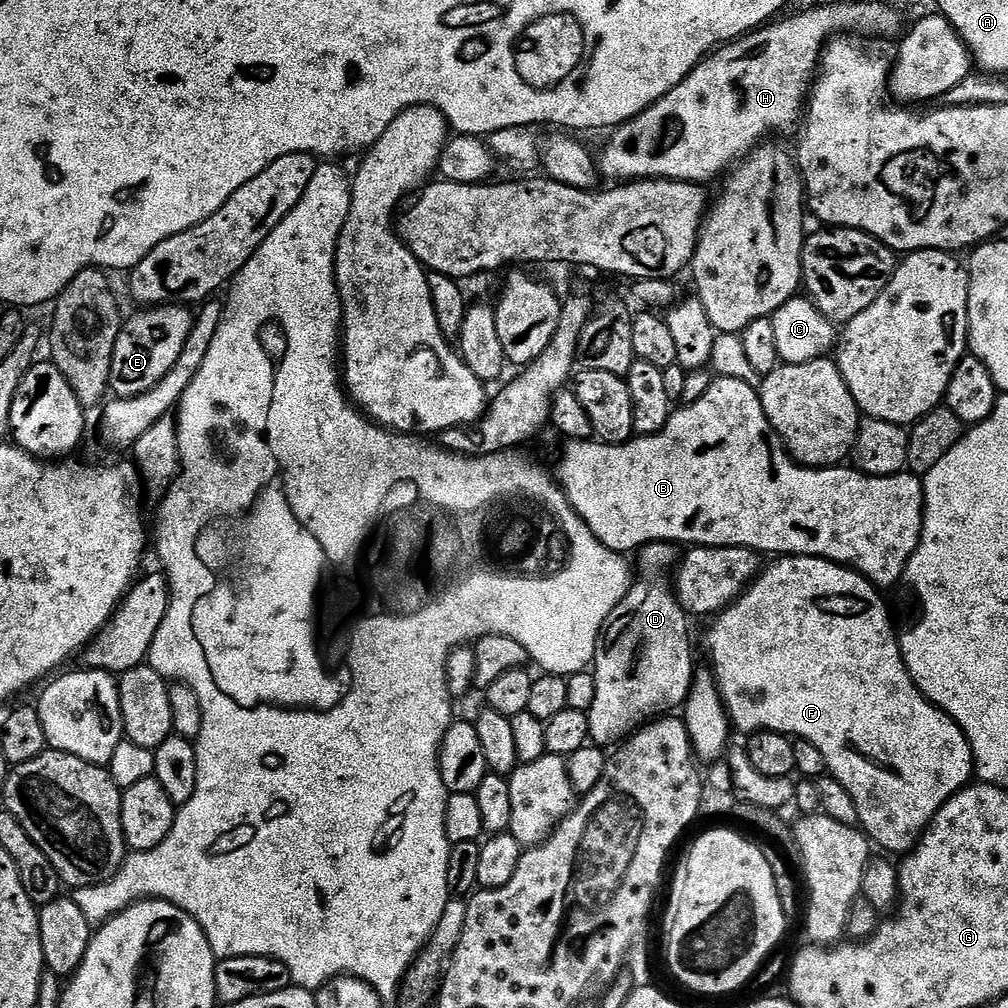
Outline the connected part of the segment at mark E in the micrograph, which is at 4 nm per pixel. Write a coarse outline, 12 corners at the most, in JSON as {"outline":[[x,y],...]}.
{"outline":[[178,304],[127,317],[111,391],[137,396],[178,362],[193,313]]}

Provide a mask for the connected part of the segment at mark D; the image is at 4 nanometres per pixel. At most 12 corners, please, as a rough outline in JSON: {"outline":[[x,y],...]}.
{"outline":[[677,545],[640,572],[596,645],[588,734],[619,745],[692,688],[690,617],[660,581]]}

